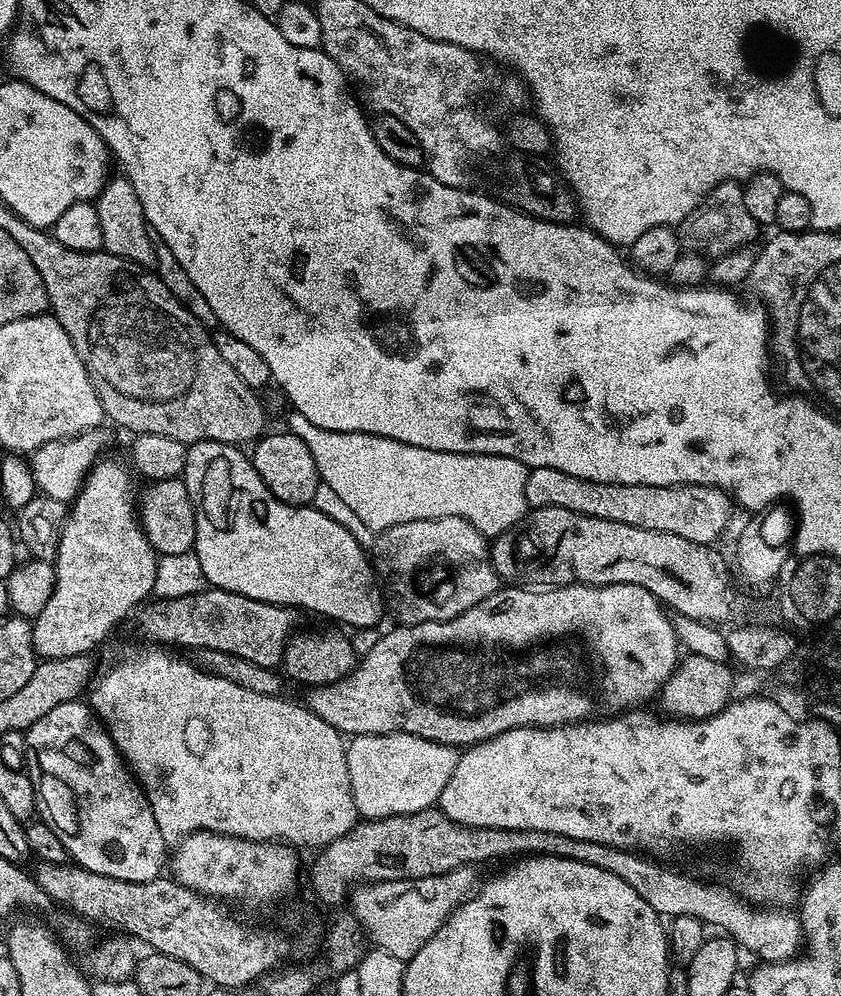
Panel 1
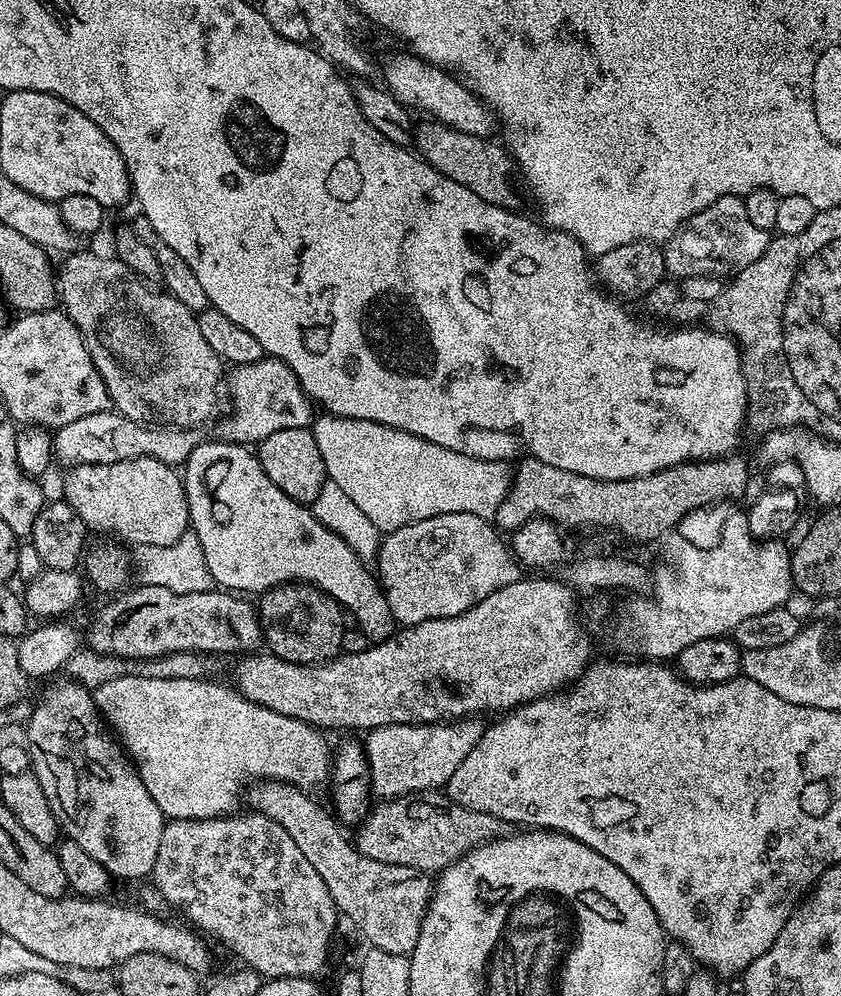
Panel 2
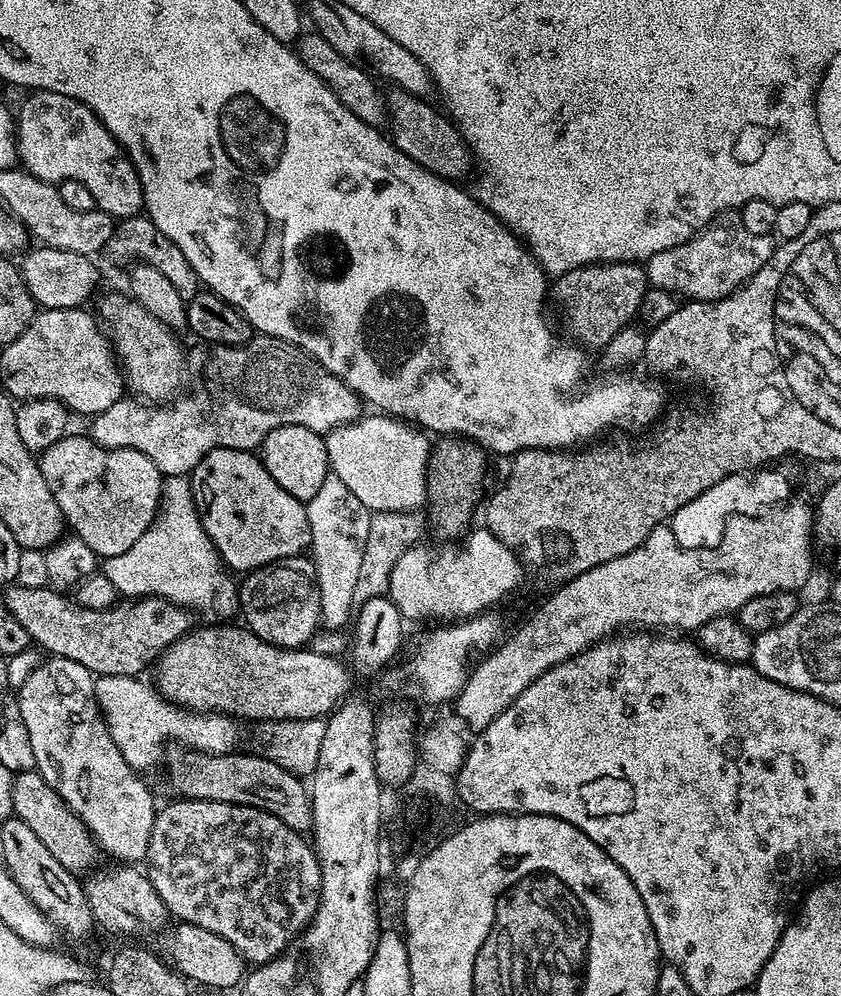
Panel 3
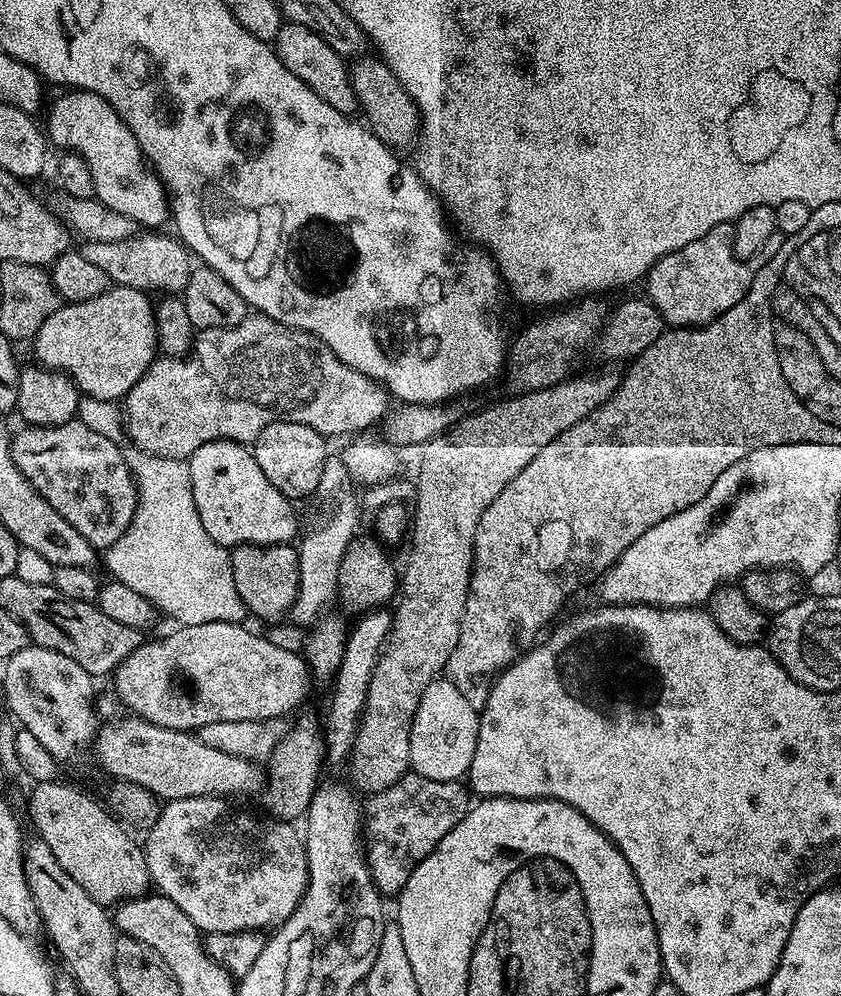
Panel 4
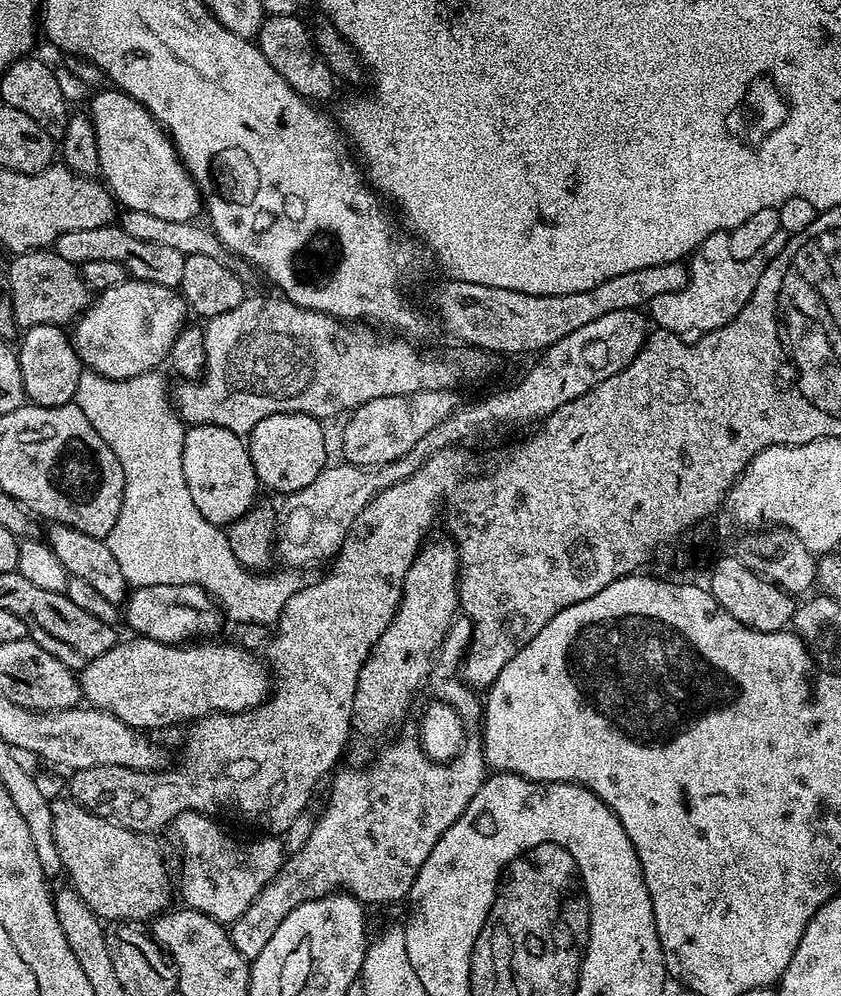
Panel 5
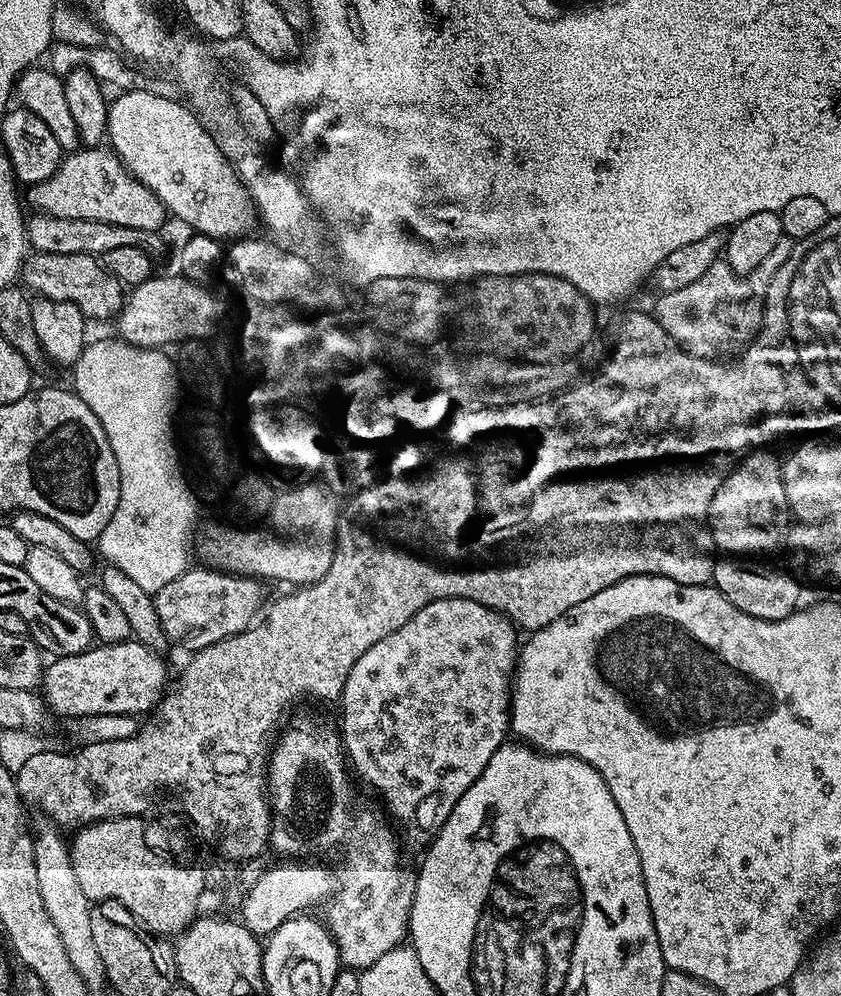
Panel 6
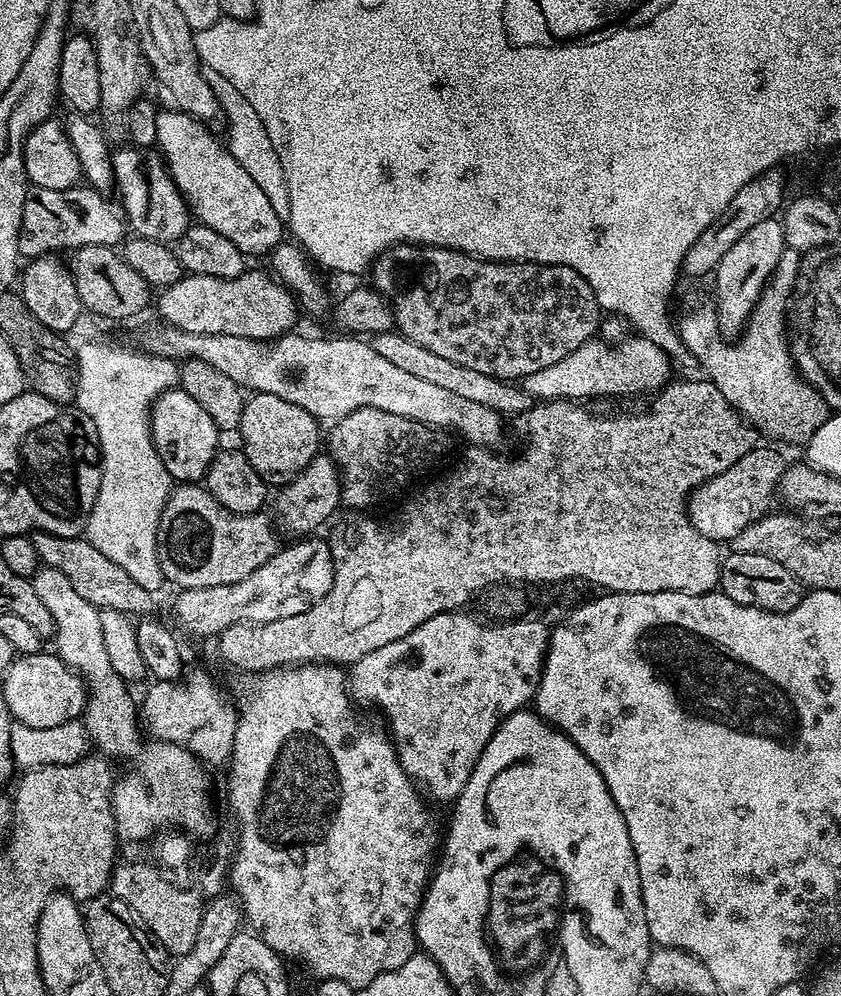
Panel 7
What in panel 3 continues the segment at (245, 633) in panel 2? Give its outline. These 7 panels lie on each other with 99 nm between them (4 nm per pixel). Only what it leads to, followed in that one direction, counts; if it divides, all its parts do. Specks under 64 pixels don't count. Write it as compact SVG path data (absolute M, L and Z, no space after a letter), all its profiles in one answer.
M16 584L5 587L2 594L14 618L26 626L33 645L52 656L70 658L96 676L139 677L143 668L151 669L170 645L194 628L189 609L160 596L124 598L106 610L90 610L51 586L30 590Z

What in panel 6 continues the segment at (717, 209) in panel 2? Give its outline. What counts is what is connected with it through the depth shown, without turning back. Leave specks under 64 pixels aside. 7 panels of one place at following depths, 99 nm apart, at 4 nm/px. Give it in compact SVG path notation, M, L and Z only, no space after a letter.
M727 259L715 260L698 282L682 290L659 293L655 297L655 318L662 330L666 330L666 334L670 334L670 338L690 354L723 357L723 352L730 351L732 344L747 345L760 330L760 323L764 320L760 274L760 268L750 268L741 275Z

